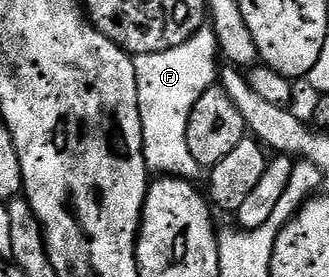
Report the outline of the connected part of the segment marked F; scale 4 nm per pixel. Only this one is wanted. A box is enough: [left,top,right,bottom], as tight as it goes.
[134,27,220,178]

